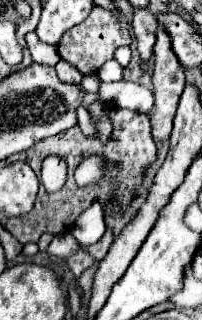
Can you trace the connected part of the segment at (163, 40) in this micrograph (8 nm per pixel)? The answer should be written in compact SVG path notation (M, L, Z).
M157 28L155 44L155 64L153 64L153 86L155 86L155 106L151 116L153 138L167 138L173 128L173 116L177 110L179 96L185 88L183 66L179 64L165 28Z

